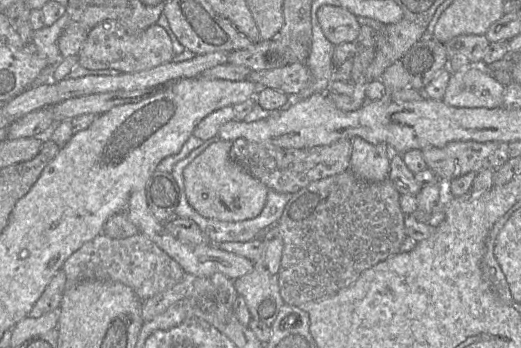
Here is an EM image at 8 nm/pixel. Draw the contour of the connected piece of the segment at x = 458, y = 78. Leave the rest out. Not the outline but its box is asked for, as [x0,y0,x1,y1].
[443,65,505,108]

